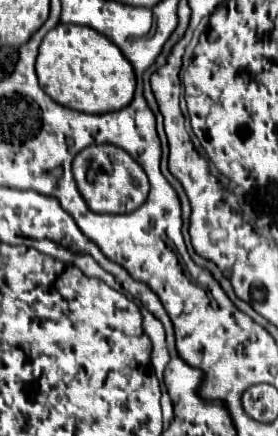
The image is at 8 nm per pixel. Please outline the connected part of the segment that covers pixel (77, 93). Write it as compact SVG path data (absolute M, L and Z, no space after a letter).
M59 23L51 29L37 55L37 77L43 91L59 105L83 113L123 109L135 91L135 73L115 43L91 27Z

